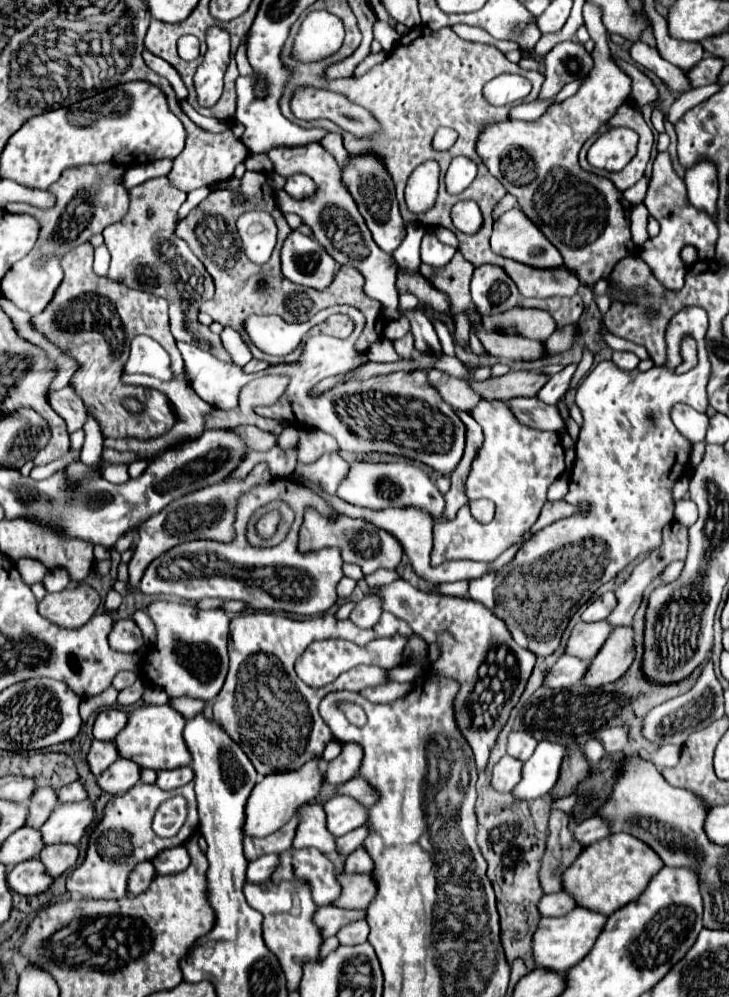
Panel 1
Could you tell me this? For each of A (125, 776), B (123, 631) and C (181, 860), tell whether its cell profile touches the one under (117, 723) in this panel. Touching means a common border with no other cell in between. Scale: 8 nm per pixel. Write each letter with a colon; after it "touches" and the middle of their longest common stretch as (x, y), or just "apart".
A: apart
B: apart
C: apart

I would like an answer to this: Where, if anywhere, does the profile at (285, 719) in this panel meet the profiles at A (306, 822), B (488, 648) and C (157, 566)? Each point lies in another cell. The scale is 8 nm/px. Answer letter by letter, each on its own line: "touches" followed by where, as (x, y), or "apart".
A: apart
B: touches (400, 619)
C: touches (263, 610)

